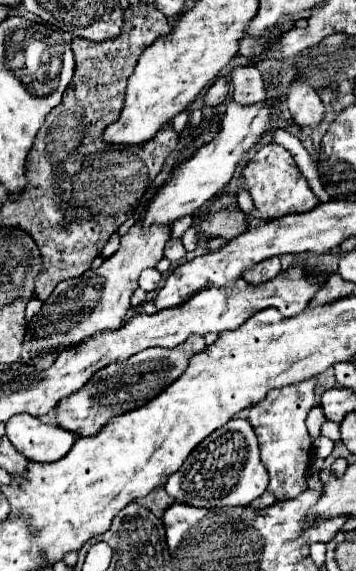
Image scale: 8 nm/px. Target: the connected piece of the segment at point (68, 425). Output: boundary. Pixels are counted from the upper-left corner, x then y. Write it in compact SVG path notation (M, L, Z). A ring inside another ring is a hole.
M190 336L186 342L182 342L176 348L146 348L124 362L112 362L104 366L76 394L70 394L70 398L64 398L62 402L58 402L56 424L78 436L98 434L98 430L110 418L130 412L134 408L140 408L156 394L160 394L166 386L170 386L186 370L188 360L194 354L202 352L204 348L206 348L206 342L202 336ZM136 368L150 368L150 370L136 374Z

